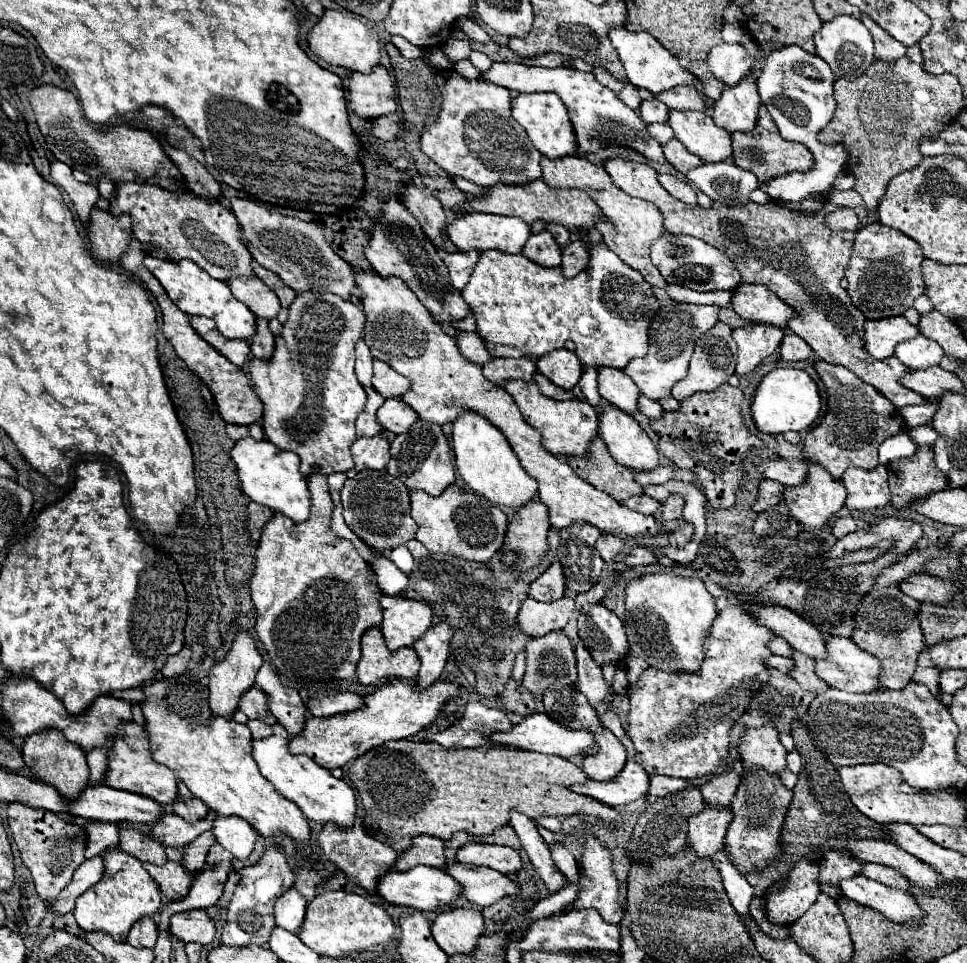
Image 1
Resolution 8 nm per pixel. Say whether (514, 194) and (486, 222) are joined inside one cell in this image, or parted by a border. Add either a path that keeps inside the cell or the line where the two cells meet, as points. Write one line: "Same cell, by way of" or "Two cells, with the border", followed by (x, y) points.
Two cells, with the border (467, 211), (515, 216), (519, 219), (522, 219), (523, 221), (525, 221), (525, 223), (528, 223), (531, 226)

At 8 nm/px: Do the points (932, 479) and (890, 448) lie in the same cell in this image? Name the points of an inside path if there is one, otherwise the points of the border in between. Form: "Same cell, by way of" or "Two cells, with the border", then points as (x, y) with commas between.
Two cells, with the border (886, 466), (890, 462), (893, 462), (895, 459), (910, 458), (910, 456), (916, 454), (916, 452), (918, 451), (918, 446)

